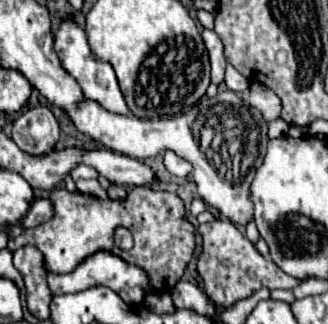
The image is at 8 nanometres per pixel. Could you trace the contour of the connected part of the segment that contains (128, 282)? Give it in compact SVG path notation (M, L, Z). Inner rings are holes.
M95 251L93 255L85 257L77 267L75 271L71 273L65 273L65 275L57 275L57 273L49 273L47 277L49 281L49 289L55 293L55 295L63 295L63 293L77 293L81 289L87 289L87 287L93 287L93 285L105 285L109 289L113 289L125 303L129 305L145 305L145 299L151 295L153 287L151 287L151 279L149 279L149 273L137 265L129 265L127 261L123 261L121 257L113 255L111 251Z

